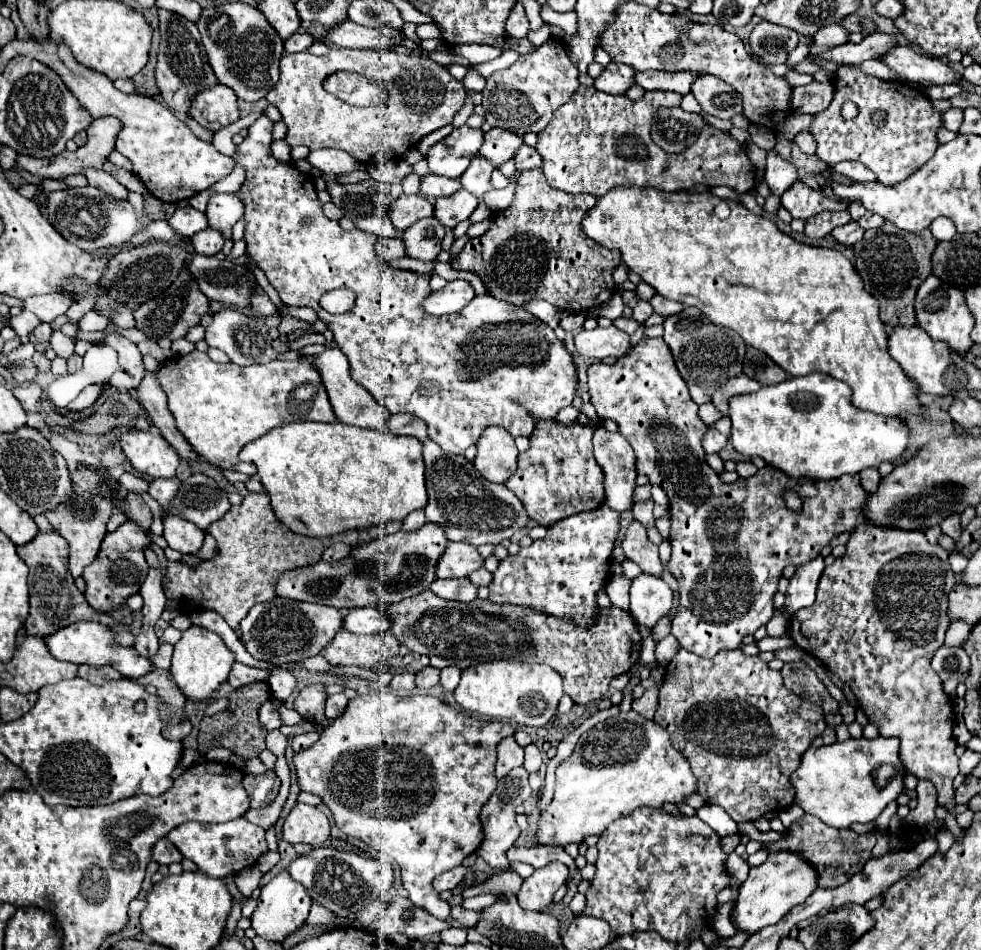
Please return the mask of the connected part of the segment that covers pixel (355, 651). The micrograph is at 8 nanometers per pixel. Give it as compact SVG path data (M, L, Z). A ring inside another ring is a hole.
M340 630L332 642L324 648L324 658L330 666L362 666L376 670L380 662L398 656L400 642L394 634L348 634L348 630Z

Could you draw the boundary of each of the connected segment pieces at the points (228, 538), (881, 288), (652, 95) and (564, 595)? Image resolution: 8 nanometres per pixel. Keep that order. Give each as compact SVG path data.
M246 494L240 506L232 506L230 514L214 522L206 532L218 542L216 556L208 562L200 562L198 566L166 562L166 596L170 602L180 604L184 612L188 602L192 610L212 610L220 614L234 632L238 632L240 620L246 618L254 604L276 596L274 586L280 574L318 562L322 552L334 542L356 546L360 534L358 530L342 532L332 538L310 538L296 534L274 516L266 494Z
M884 222L880 228L866 230L864 238L854 244L856 270L864 282L864 288L880 302L880 318L886 328L916 326L914 296L918 286L932 274L932 252L936 250L936 238L930 228L922 232L906 232L896 228L892 222Z
M580 86L574 92L574 98L560 106L554 112L550 124L538 132L536 150L542 156L544 176L552 188L570 192L570 194L592 194L604 196L608 190L616 186L652 186L664 192L680 192L694 184L704 186L730 186L738 194L746 194L754 188L754 168L746 156L746 150L740 142L736 142L730 134L718 128L704 128L698 140L684 150L684 154L666 154L660 146L650 138L650 124L654 120L656 110L660 108L676 108L682 102L682 94L668 90L650 90L640 100L628 100L626 96L604 94L592 86Z
M598 506L598 510L572 514L570 518L564 518L562 522L556 522L548 528L548 536L544 540L534 540L532 546L522 548L516 556L508 556L500 562L498 570L494 572L494 578L490 582L490 600L496 604L520 604L520 606L532 606L542 612L548 612L558 618L570 618L580 626L590 626L590 618L596 604L596 592L604 588L604 580L608 582L610 576L610 554L614 548L614 540L618 534L618 512L610 510L608 506Z

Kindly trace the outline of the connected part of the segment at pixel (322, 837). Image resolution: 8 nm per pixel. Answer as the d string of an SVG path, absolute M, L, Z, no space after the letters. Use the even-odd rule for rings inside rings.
M296 804L288 814L282 836L286 842L306 842L310 846L320 846L330 836L330 820L316 806Z

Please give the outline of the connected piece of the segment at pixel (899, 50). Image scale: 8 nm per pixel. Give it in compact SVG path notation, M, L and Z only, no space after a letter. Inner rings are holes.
M894 46L894 50L886 52L880 60L898 74L898 80L910 84L956 84L962 78L962 74L952 72L948 64L940 62L938 58L914 52L910 46Z

